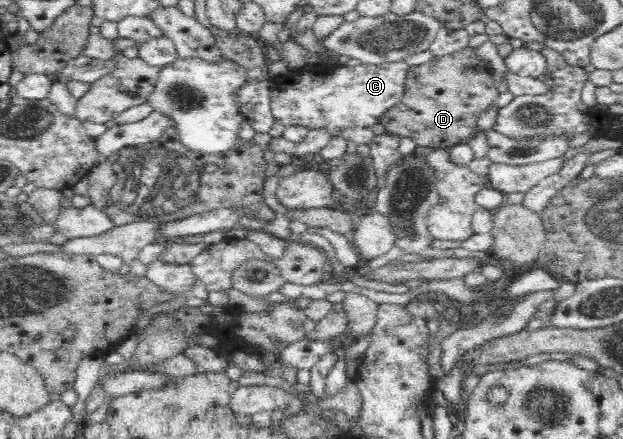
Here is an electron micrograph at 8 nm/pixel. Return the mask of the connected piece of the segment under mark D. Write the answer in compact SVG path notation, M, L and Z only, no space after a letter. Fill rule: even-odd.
M466 47L446 56L434 57L426 64L411 66L408 71L406 88L402 100L395 107L388 109L380 118L386 132L412 138L417 146L430 146L435 149L450 150L455 145L467 142L479 130L476 126L480 114L495 107L500 94L490 70L488 60L476 53L476 48Z

